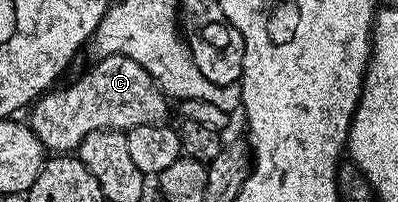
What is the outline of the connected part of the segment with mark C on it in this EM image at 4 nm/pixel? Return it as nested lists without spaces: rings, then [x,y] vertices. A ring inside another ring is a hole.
[[[109,55],[107,58],[98,58],[95,66],[83,78],[78,78],[67,90],[51,89],[33,103],[29,111],[28,125],[34,135],[42,141],[43,146],[50,152],[74,152],[88,136],[97,130],[127,131],[137,126],[152,126],[163,121],[166,114],[168,98],[149,74],[136,61],[124,55]]]

